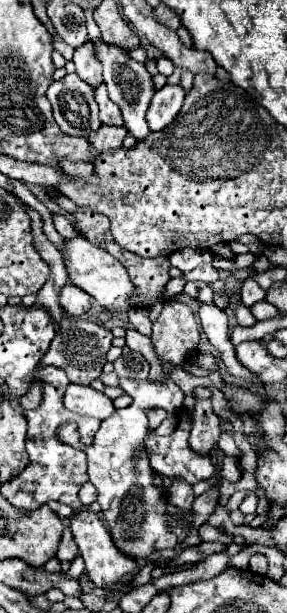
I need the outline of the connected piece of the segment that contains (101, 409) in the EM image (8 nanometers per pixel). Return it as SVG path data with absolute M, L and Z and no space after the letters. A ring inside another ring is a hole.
M79 384L67 386L65 406L75 414L93 416L97 420L105 420L115 412L115 406L103 392L97 392L91 386L79 386Z

